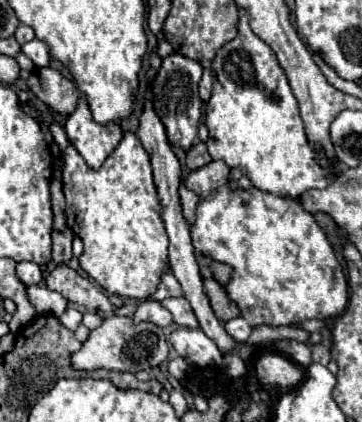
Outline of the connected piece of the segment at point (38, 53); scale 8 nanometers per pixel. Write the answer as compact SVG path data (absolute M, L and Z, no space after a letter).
M33 39L33 41L29 41L29 43L25 43L23 45L23 49L21 49L29 59L33 59L33 63L37 65L37 67L47 67L49 63L51 63L51 53L49 53L49 47L43 43L43 41L39 41L39 39Z

